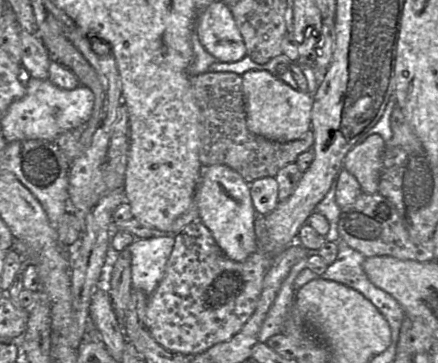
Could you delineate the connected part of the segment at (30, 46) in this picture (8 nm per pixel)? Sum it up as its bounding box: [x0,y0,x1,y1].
[19,28,50,79]

